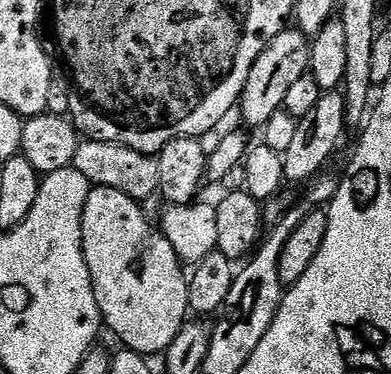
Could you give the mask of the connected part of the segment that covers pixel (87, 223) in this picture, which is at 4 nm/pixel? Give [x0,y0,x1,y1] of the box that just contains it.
[82,187,191,358]

